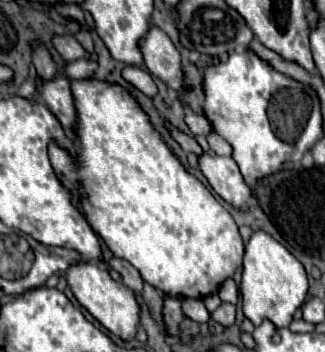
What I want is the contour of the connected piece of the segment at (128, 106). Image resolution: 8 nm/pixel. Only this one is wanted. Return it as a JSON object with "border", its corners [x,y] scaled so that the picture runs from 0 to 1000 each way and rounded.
{"border":[[[225,224],[218,253],[237,304],[237,446],[218,446],[175,412],[151,418],[151,446],[280,645],[317,673],[354,730],[391,736],[458,810],[508,838],[538,849],[631,849],[662,838],[686,798],[723,781],[754,719],[748,679],[705,599],[662,571],[625,520],[569,486],[385,253],[280,224]]]}

